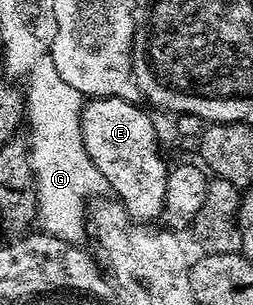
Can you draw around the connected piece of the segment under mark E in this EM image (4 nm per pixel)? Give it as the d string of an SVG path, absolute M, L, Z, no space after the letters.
M111 95L105 99L89 98L80 110L80 129L82 141L86 145L86 153L90 153L90 161L102 173L105 184L112 187L111 194L125 209L141 221L156 221L163 216L164 202L166 201L166 177L168 176L169 164L164 163L160 156L160 139L156 136L156 127L152 119L142 108L131 99L119 99Z

